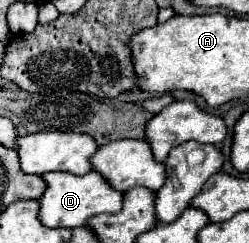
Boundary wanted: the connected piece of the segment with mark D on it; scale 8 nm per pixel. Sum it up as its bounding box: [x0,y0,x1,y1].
[41,171,123,227]

